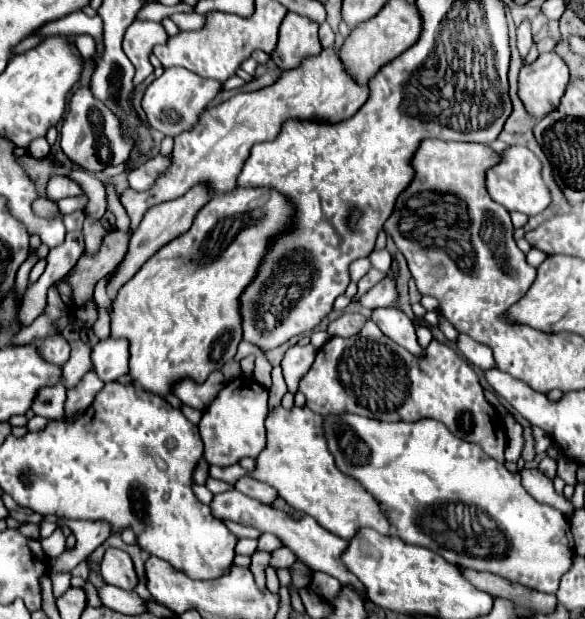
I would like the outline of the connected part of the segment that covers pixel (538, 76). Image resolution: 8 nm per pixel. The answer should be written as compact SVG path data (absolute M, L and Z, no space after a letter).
M547 52L547 54L539 54L539 58L533 64L523 66L517 82L519 82L519 98L525 106L525 112L539 120L559 106L559 102L565 94L565 88L569 84L569 70L555 52Z

